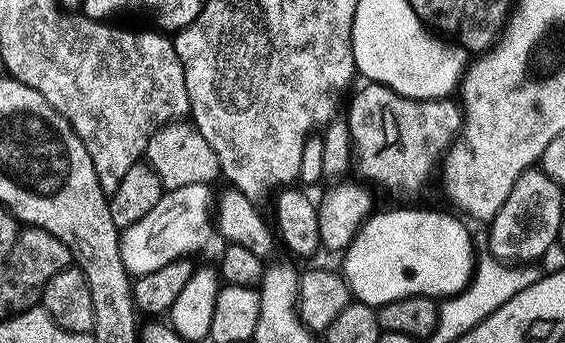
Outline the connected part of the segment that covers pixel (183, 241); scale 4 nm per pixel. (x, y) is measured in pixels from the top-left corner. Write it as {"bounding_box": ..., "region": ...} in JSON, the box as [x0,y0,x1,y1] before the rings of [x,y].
{"bounding_box":[120,185,214,278],"region":[[[195,185],[194,187],[182,187],[165,192],[164,198],[138,223],[134,223],[129,229],[123,230],[120,247],[122,249],[122,263],[126,263],[126,271],[132,278],[154,275],[154,271],[162,271],[162,267],[170,267],[170,263],[178,263],[195,258],[195,253],[200,253],[212,241],[214,237],[214,191],[212,185]]]}

